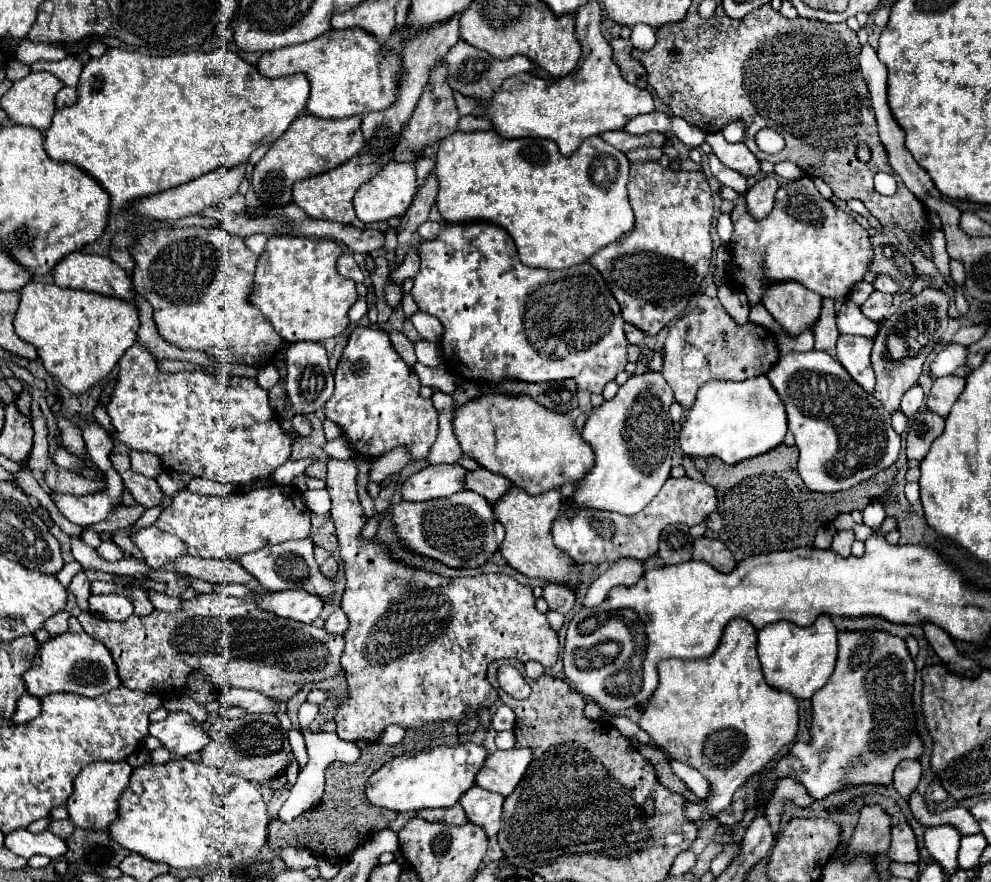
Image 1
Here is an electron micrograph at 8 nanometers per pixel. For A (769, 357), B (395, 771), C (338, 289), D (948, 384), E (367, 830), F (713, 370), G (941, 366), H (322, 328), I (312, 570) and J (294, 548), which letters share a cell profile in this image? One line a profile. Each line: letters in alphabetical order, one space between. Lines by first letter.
A F
B
C H
D
E
G
I J

